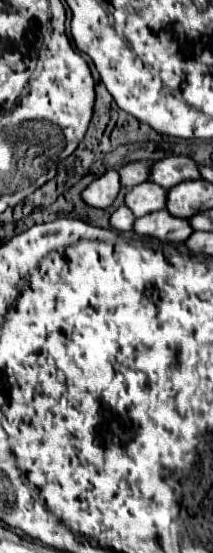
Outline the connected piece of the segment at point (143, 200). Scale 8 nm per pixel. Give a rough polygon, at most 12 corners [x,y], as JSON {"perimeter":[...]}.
{"perimeter":[[149,181],[127,191],[135,217],[165,209],[167,189]]}

